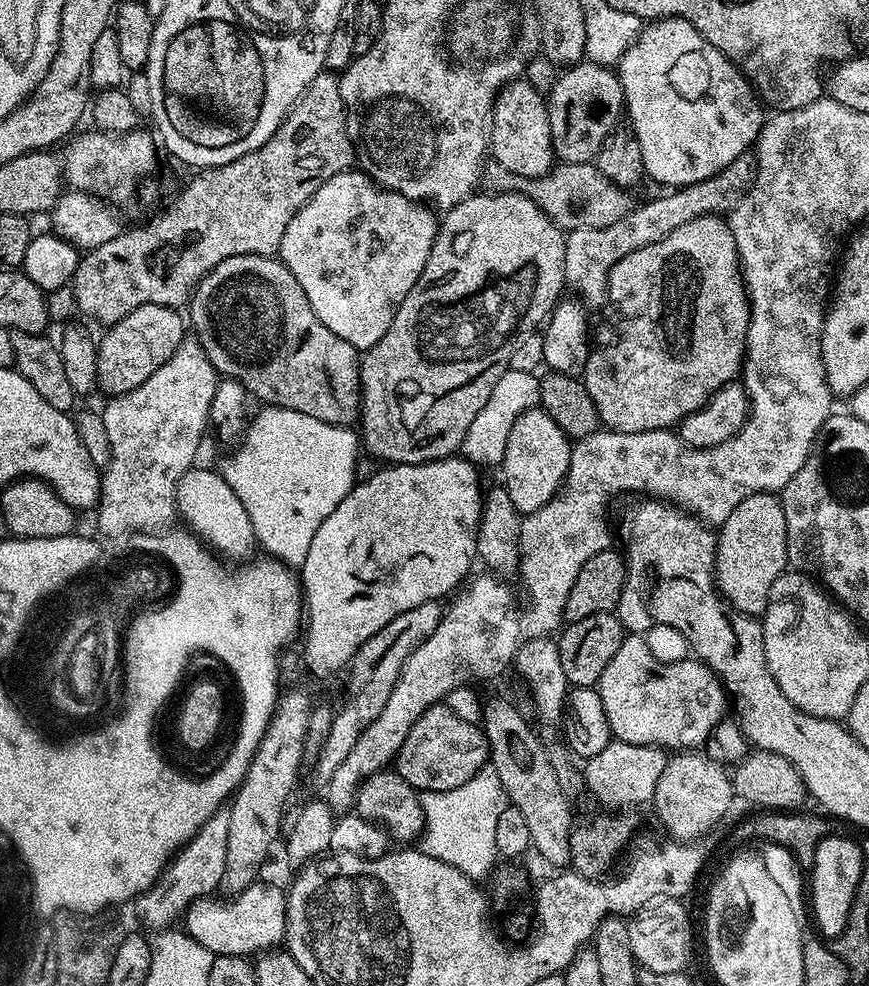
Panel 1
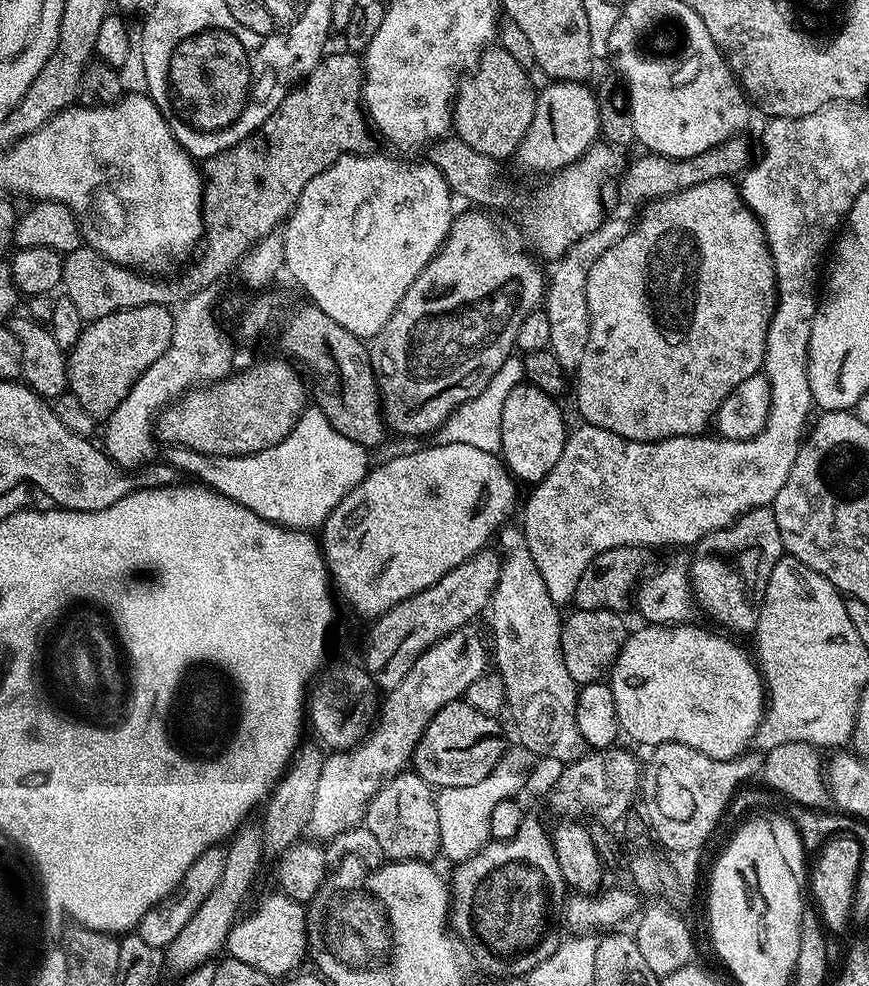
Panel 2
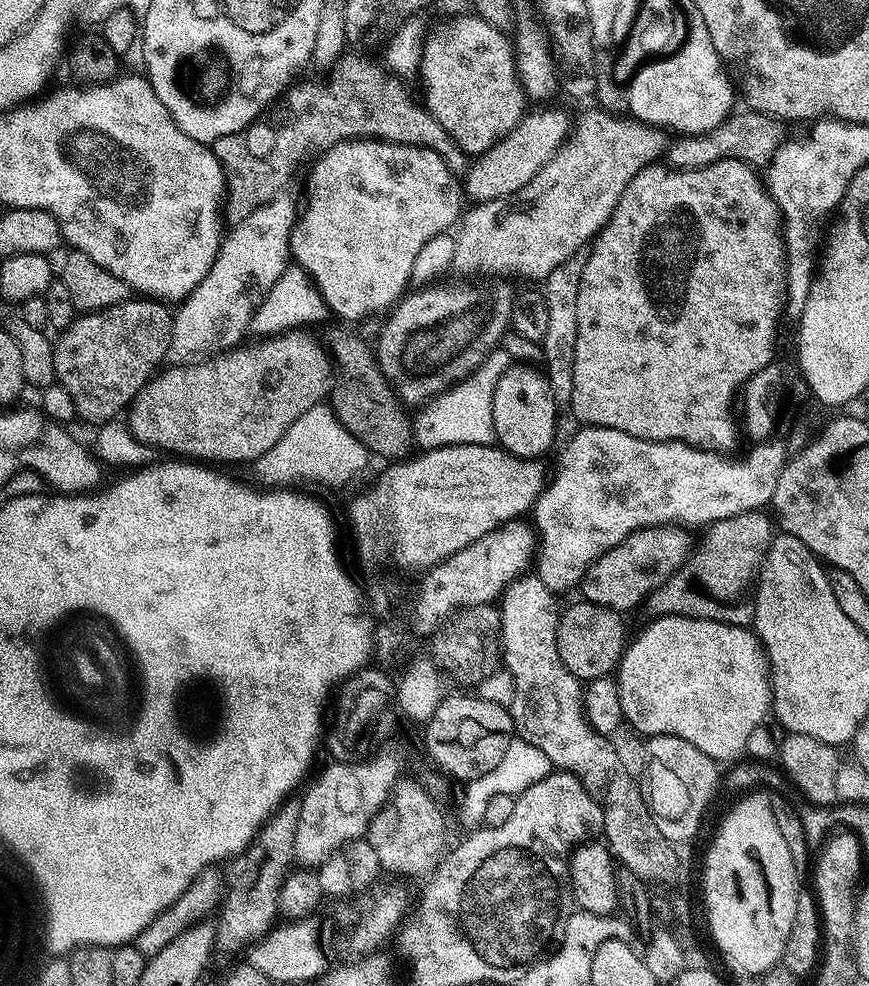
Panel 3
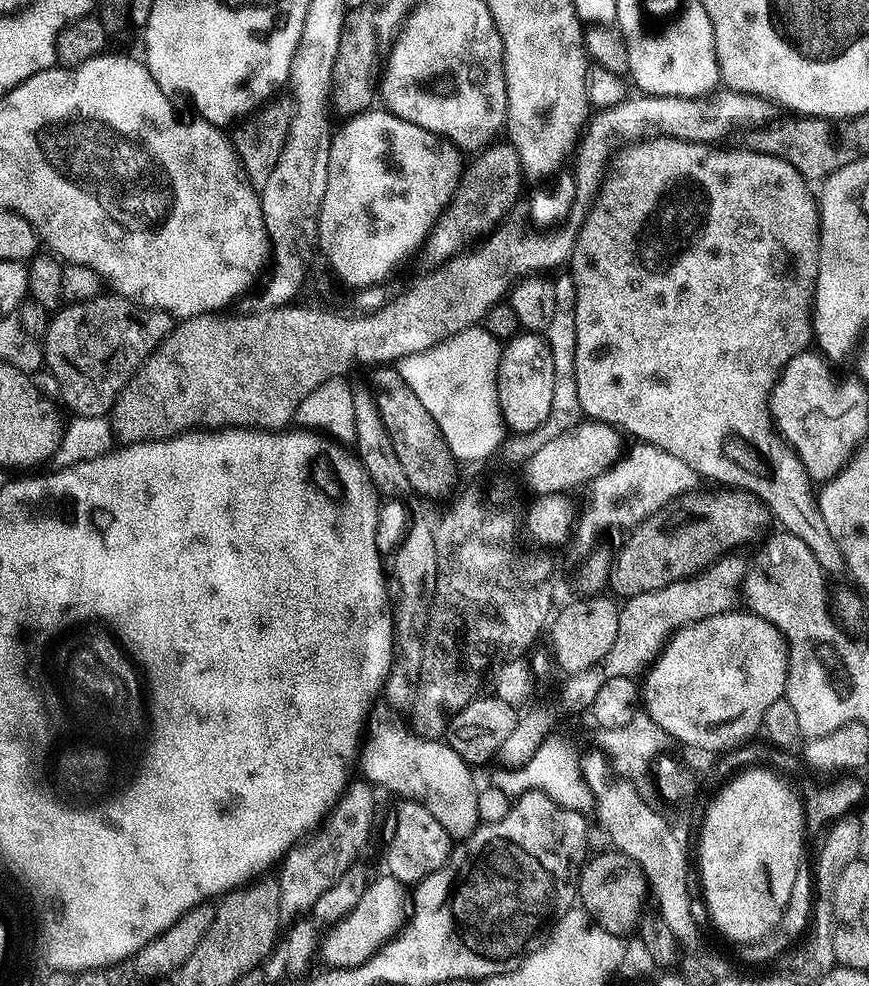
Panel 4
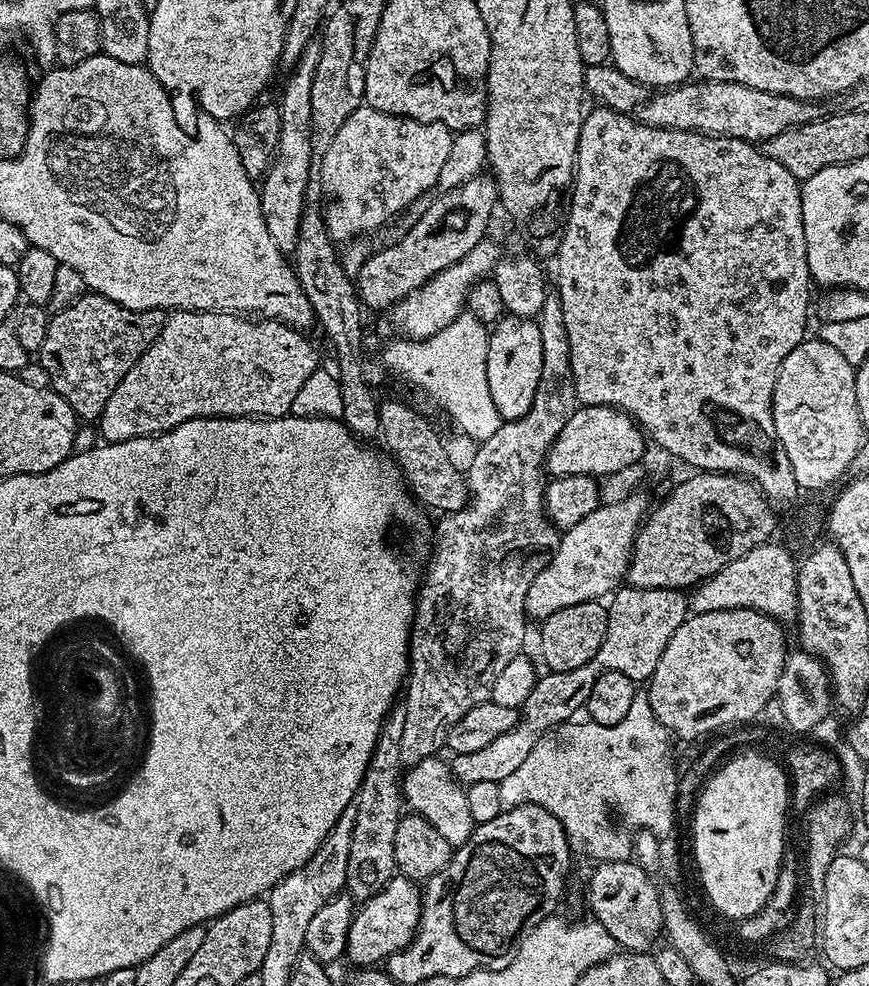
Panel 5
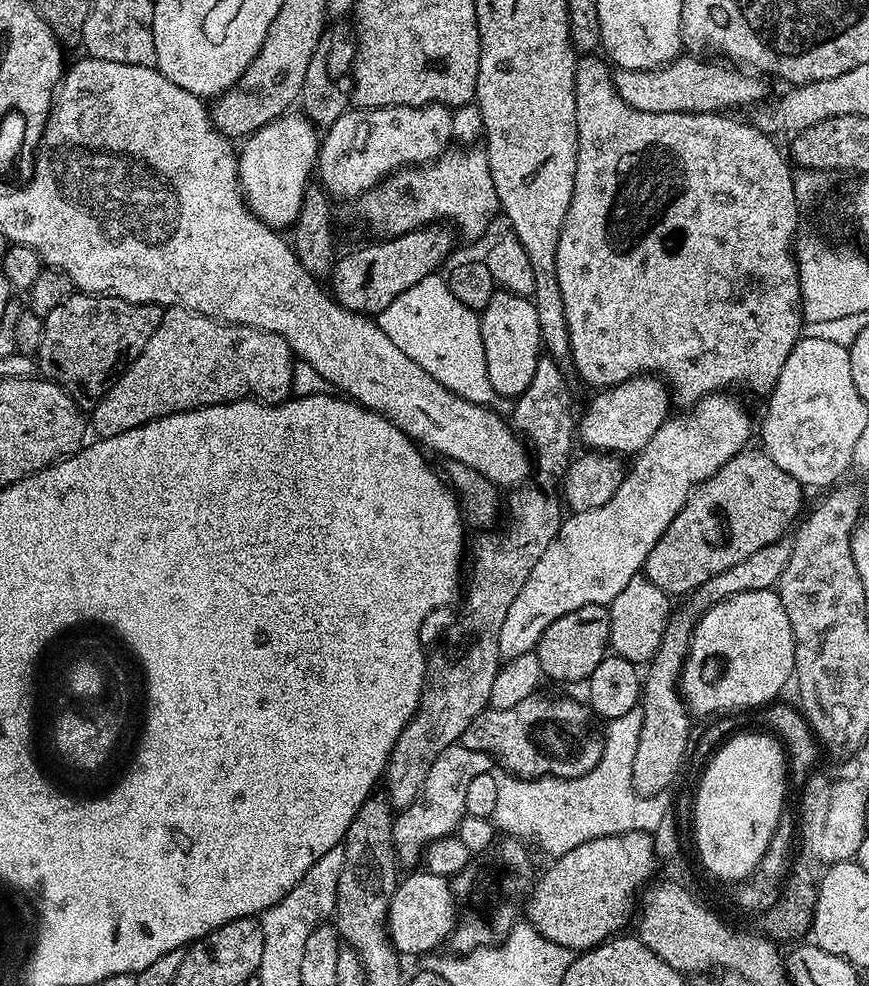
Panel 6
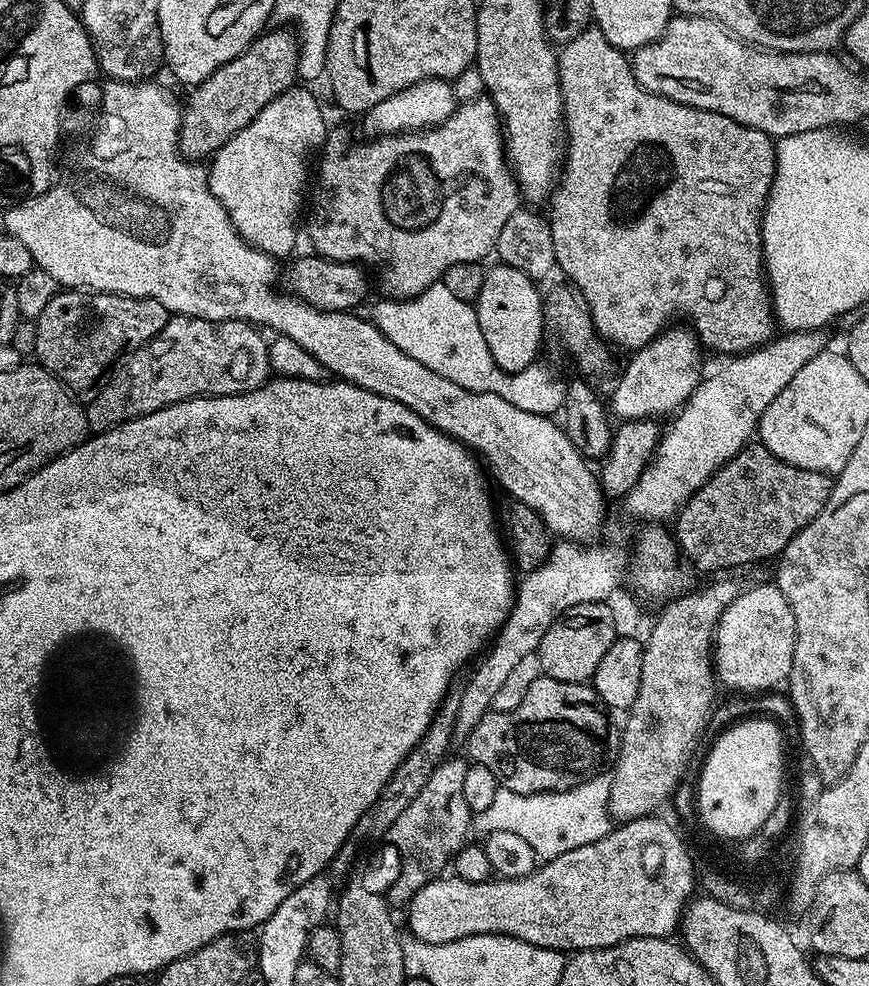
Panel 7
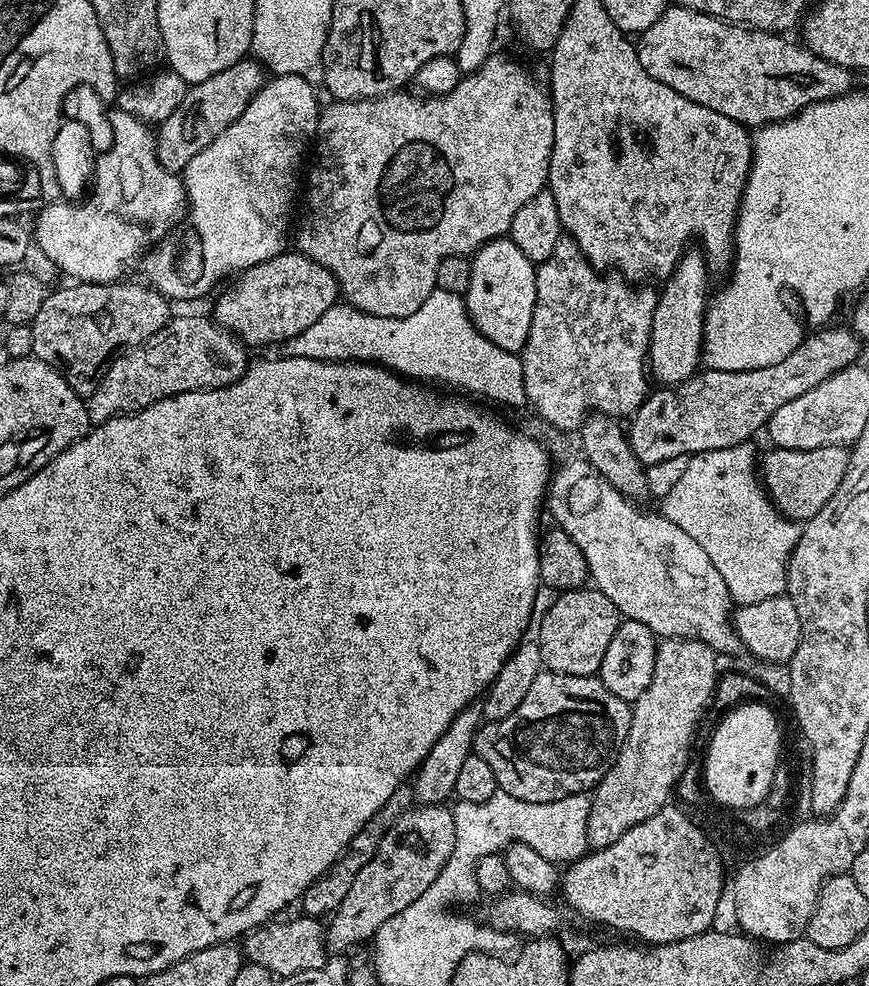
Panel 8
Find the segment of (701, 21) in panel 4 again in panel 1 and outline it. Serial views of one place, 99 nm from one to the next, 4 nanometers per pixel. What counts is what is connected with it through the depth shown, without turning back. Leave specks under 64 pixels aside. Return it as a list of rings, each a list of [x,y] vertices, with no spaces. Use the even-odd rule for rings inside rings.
[[[660,18],[655,22],[649,23],[641,31],[640,37],[636,39],[636,43],[620,59],[618,72],[621,86],[624,87],[626,120],[632,123],[629,124],[630,131],[635,134],[638,146],[642,150],[644,171],[649,177],[653,176],[658,183],[669,184],[669,189],[675,190],[690,187],[694,183],[700,183],[703,180],[710,179],[712,176],[716,176],[723,168],[730,166],[739,155],[747,153],[755,145],[756,139],[760,137],[760,131],[764,128],[766,108],[756,89],[752,87],[751,82],[744,77],[744,73],[731,60],[727,60],[719,50],[714,46],[710,46],[710,42],[706,42],[706,38],[702,38],[702,34],[693,24],[685,20]]]

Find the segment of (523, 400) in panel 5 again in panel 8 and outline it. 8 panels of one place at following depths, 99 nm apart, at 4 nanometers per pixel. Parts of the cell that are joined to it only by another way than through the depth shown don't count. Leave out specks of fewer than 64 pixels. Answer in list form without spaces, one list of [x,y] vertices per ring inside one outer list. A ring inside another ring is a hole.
[[[511,238],[484,244],[471,257],[471,262],[470,286],[463,295],[469,318],[494,346],[519,354],[530,334],[530,318],[534,316],[537,265],[518,250]]]

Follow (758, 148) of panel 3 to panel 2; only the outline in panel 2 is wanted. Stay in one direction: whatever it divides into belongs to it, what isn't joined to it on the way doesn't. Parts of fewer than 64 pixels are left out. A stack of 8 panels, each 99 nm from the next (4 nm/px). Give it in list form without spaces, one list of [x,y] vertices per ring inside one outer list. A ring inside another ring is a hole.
[[[733,138],[706,150],[702,154],[694,154],[694,158],[685,160],[672,160],[669,156],[657,156],[655,154],[643,154],[628,168],[628,173],[620,180],[620,200],[624,204],[647,205],[653,200],[660,200],[663,196],[669,196],[675,192],[686,190],[690,186],[696,186],[698,182],[708,182],[714,178],[736,178],[749,167],[748,144],[744,138]]]

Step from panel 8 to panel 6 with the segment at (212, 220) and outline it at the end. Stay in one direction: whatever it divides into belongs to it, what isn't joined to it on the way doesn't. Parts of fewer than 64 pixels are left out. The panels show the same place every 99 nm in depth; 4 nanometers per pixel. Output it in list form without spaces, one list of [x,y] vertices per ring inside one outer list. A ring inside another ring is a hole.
[[[303,114],[292,115],[280,116],[248,136],[236,161],[245,204],[267,228],[277,230],[288,230],[295,225],[304,192],[310,187],[308,179],[311,176],[313,179],[320,155],[321,137],[316,125]]]

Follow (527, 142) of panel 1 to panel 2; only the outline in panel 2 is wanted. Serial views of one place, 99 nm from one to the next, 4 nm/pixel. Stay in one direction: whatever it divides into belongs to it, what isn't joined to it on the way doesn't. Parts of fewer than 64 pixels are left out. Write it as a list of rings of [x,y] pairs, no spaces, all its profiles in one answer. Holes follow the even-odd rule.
[[[505,48],[487,49],[471,75],[461,79],[456,89],[452,122],[458,139],[478,150],[478,154],[493,156],[497,162],[503,161],[503,156],[511,157],[523,142],[534,118],[538,92],[535,87],[532,89],[528,76],[531,76],[529,69],[518,66]]]

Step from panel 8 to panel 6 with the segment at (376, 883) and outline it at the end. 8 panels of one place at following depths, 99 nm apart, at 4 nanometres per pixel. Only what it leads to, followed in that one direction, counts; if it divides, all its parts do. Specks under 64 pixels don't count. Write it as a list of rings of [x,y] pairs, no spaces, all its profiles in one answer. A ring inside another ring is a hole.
[[[462,742],[446,746],[446,750],[438,754],[434,766],[430,766],[430,774],[426,774],[426,782],[418,798],[414,798],[414,802],[410,802],[410,806],[392,822],[392,842],[402,850],[403,863],[405,860],[412,864],[408,866],[419,865],[425,851],[435,840],[442,840],[457,831],[466,815],[466,789],[470,781],[478,778],[478,774],[492,772],[493,768],[491,756],[482,750],[470,750]]]

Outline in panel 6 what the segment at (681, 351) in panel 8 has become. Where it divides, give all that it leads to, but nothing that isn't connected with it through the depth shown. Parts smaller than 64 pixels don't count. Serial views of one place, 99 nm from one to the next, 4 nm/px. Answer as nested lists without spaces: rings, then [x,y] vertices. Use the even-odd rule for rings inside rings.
[[[656,374],[635,376],[613,388],[602,388],[578,416],[578,440],[588,450],[605,454],[637,454],[670,416],[670,389]]]

